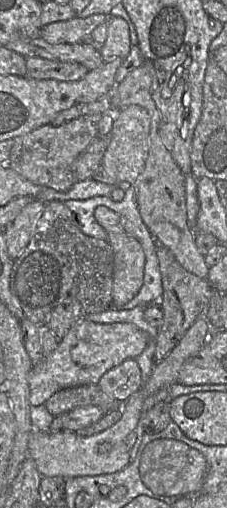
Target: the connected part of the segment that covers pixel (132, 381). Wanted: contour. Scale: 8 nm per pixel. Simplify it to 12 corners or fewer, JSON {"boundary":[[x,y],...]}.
{"boundary":[[127,359],[107,371],[97,386],[119,403],[142,387],[141,370]]}

